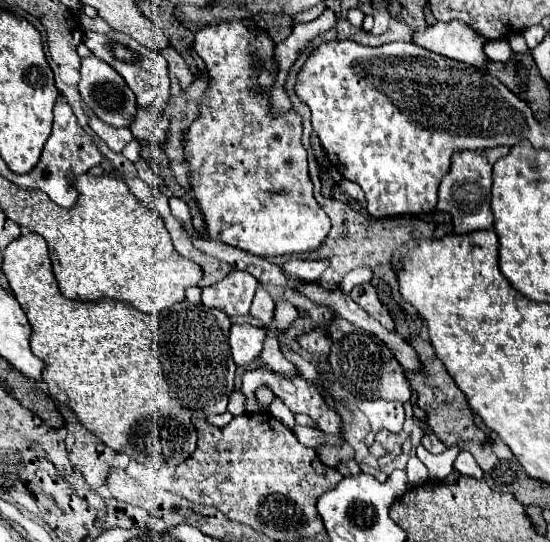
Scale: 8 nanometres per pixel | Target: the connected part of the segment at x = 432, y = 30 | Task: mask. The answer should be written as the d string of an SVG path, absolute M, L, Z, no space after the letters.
M460 20L434 22L424 30L416 30L412 34L412 42L430 52L470 66L482 68L484 64L488 64L486 56L482 56L486 38L478 36L478 32L468 28L468 24L462 24Z

